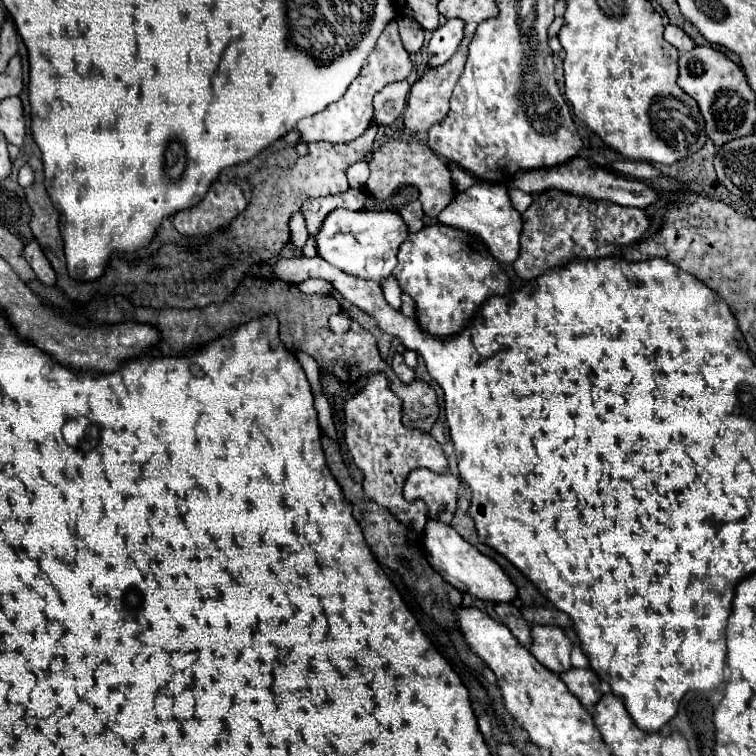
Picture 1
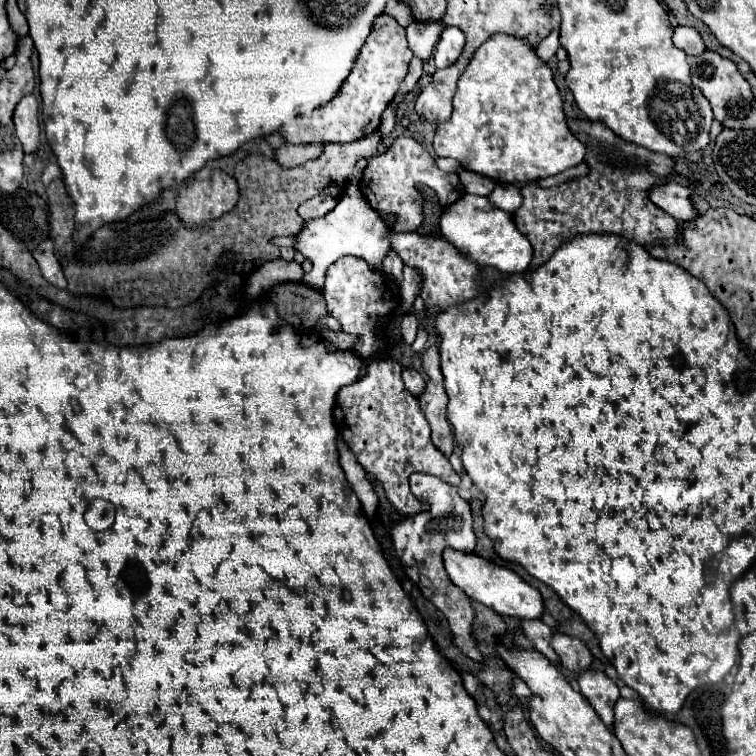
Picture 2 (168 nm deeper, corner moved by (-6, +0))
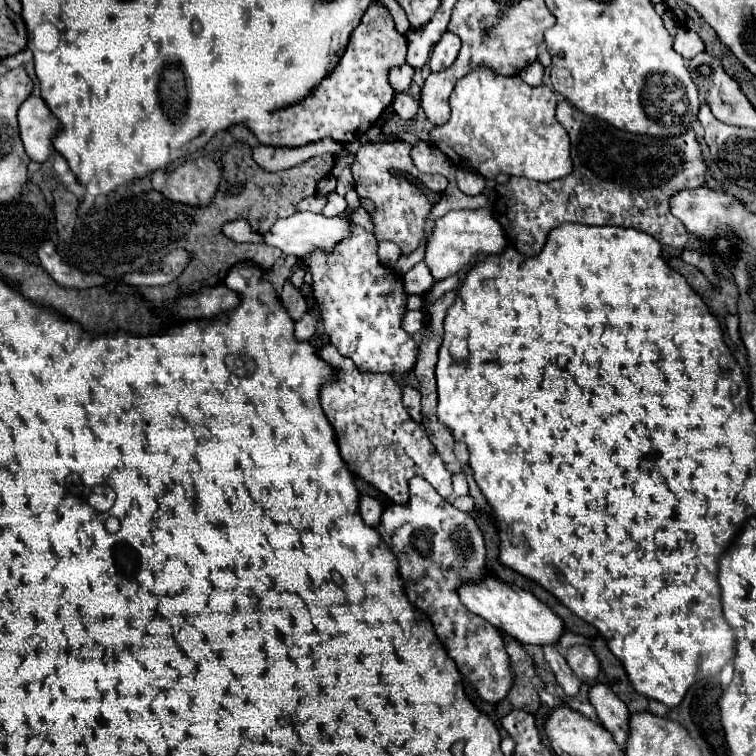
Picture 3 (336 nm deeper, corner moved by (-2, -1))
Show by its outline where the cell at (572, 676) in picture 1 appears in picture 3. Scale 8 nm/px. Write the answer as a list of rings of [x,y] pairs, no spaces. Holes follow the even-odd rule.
[[[594,684],[588,692],[588,698],[602,726],[614,736],[616,744],[624,748],[628,736],[628,716],[630,716],[626,704],[606,684]]]

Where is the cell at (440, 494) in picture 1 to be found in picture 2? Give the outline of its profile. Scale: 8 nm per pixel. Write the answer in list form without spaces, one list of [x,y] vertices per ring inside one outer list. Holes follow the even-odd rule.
[[[414,473],[410,477],[410,489],[412,489],[414,497],[422,503],[428,503],[430,509],[424,513],[416,513],[408,519],[400,519],[390,529],[394,555],[400,561],[406,575],[420,587],[422,595],[428,601],[432,601],[436,605],[436,609],[440,609],[444,613],[444,617],[448,619],[452,637],[454,637],[454,645],[472,661],[484,663],[484,655],[478,651],[476,639],[472,635],[472,629],[474,629],[472,603],[470,603],[468,595],[464,595],[464,591],[460,591],[454,583],[450,583],[450,579],[444,571],[444,561],[442,561],[442,551],[448,547],[462,551],[462,553],[474,553],[476,535],[472,529],[470,505],[468,505],[468,501],[464,501],[458,495],[458,487],[444,485],[444,481],[434,475]]]

